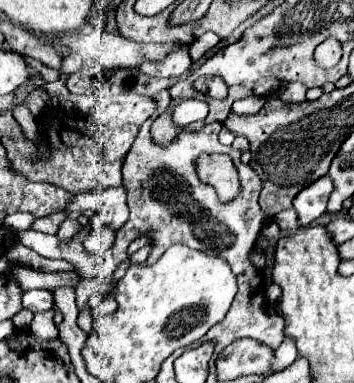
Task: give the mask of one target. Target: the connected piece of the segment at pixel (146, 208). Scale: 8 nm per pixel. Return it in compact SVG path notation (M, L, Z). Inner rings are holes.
M162 90L154 96L154 100L158 102L158 108L140 126L140 132L122 164L122 184L128 190L130 218L122 228L118 228L114 244L104 254L104 261L97 263L95 257L84 250L84 240L90 236L92 226L82 226L80 232L74 234L66 242L62 242L56 234L44 234L44 232L36 232L36 230L16 232L16 236L18 236L16 240L20 244L32 248L34 252L38 252L44 258L68 260L82 278L97 276L105 278L113 274L118 264L129 258L127 248L130 242L144 232L154 234L154 240L152 240L154 250L150 252L146 264L154 264L164 254L164 250L174 244L186 244L194 250L200 250L200 252L206 252L212 256L222 256L230 264L232 272L238 278L238 292L234 296L234 302L232 302L226 318L210 328L200 341L195 342L195 347L200 346L202 342L209 341L210 338L216 338L216 354L220 354L224 350L224 346L232 344L238 338L248 336L262 344L268 344L268 346L272 346L273 350L276 350L280 346L280 342L284 340L284 336L282 336L284 320L278 314L276 316L266 314L266 310L264 310L266 308L266 296L264 296L266 282L264 282L262 272L258 268L254 268L252 262L248 260L248 254L254 248L256 236L266 222L264 214L260 212L260 206L258 206L258 194L262 188L260 178L250 166L240 162L238 150L234 150L232 146L222 146L218 142L218 132L222 128L220 122L206 124L196 134L180 132L178 138L168 148L160 148L160 146L152 144L150 124L164 110L168 110L168 106L172 104L172 96L168 90ZM202 152L210 152L210 154L220 152L220 154L228 154L234 160L234 166L238 168L242 192L234 200L230 200L230 204L222 204L218 200L218 194L214 192L214 188L210 188L208 184L202 184L202 180L198 180L194 160L198 160L198 156Z

